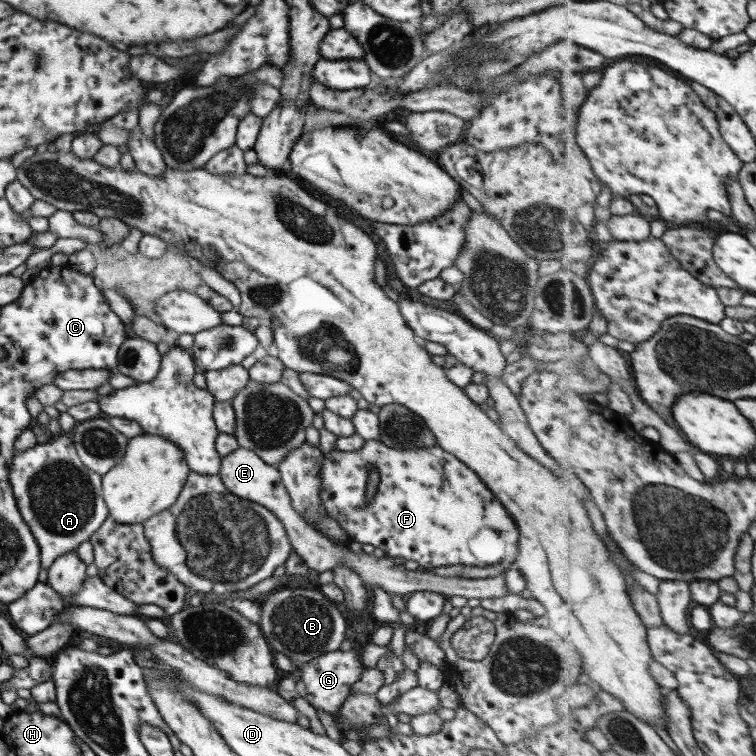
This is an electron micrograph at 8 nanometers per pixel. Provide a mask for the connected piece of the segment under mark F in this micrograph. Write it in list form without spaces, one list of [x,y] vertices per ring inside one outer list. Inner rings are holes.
[[[365,440],[364,445],[355,452],[322,452],[323,462],[320,469],[320,478],[324,487],[320,489],[320,498],[324,504],[325,512],[329,518],[332,518],[352,540],[358,540],[360,544],[372,544],[375,548],[384,550],[388,557],[400,556],[406,560],[414,560],[419,564],[421,570],[430,571],[440,566],[464,565],[477,566],[484,568],[492,565],[510,566],[518,555],[519,534],[514,520],[509,516],[508,510],[494,496],[494,493],[484,484],[484,481],[474,472],[463,464],[457,457],[445,452],[437,445],[432,448],[416,448],[412,450],[395,450],[385,446],[380,440]],[[369,466],[378,469],[380,473],[380,482],[376,488],[370,489],[368,475],[370,475]]]

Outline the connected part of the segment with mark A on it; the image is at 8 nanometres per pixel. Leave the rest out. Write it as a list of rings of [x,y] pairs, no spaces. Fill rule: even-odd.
[[[57,434],[46,444],[15,452],[9,476],[18,511],[40,548],[42,568],[48,570],[56,558],[77,550],[109,516],[102,496],[101,476],[80,461],[70,434]]]

